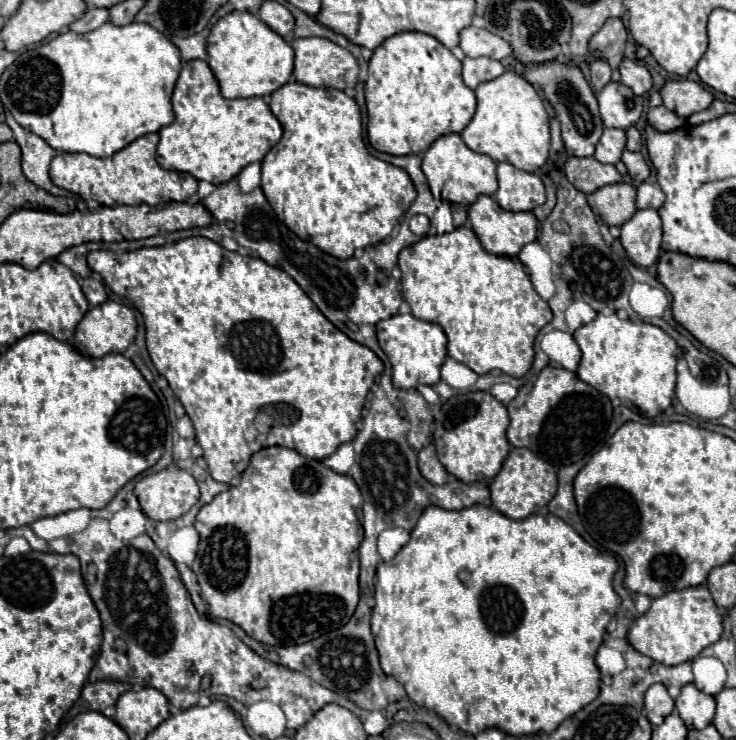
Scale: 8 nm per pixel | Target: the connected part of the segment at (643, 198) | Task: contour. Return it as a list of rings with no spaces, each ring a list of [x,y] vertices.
[[[641,182],[637,186],[637,208],[659,208],[665,202],[665,194],[659,184]]]

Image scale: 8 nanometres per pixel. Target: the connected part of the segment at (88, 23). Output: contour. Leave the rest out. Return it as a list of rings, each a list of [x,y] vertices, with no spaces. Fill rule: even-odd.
[[[89,8],[83,18],[75,20],[69,26],[69,30],[73,30],[73,32],[91,32],[91,30],[99,28],[101,24],[105,24],[107,20],[109,20],[109,12],[105,8]]]

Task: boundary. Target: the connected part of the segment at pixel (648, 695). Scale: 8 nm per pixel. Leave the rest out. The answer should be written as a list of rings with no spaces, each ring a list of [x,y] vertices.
[[[653,684],[645,692],[645,712],[651,724],[661,724],[665,716],[673,712],[673,708],[673,698],[667,694],[667,688],[663,684]]]

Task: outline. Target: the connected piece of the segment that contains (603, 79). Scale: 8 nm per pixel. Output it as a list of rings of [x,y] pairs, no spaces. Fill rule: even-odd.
[[[595,60],[589,68],[589,80],[595,92],[599,92],[605,84],[611,82],[611,68],[605,60]]]

